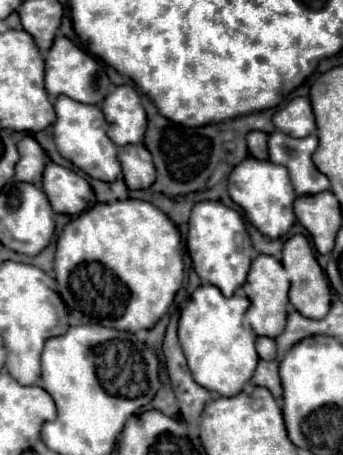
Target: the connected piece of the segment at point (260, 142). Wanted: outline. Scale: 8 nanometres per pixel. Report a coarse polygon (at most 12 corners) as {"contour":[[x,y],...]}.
{"contour":[[251,131],[247,147],[253,157],[267,159],[267,133]]}

